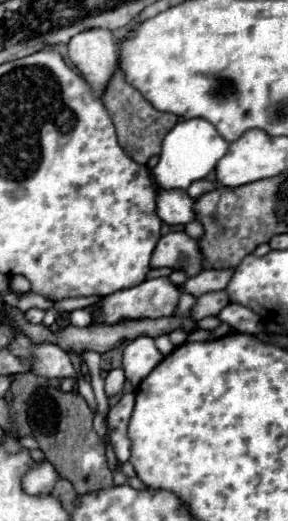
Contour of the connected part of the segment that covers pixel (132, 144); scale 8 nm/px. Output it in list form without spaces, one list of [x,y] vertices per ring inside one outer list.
[[[119,66],[115,68],[109,84],[105,86],[105,92],[101,94],[101,102],[105,104],[113,124],[117,128],[117,138],[119,138],[121,148],[127,152],[127,156],[131,156],[139,164],[147,164],[147,160],[151,156],[161,152],[161,140],[165,138],[165,132],[169,132],[169,128],[173,128],[173,124],[179,122],[179,118],[175,114],[155,110],[141,96],[139,90],[135,90],[131,84],[127,84],[125,74],[123,74],[123,70]]]

